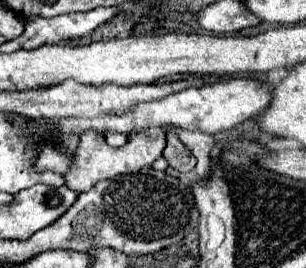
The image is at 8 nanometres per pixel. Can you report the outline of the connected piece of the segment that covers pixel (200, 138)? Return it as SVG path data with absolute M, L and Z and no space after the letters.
M167 127L167 131L175 131L181 139L183 145L195 155L197 165L195 165L195 175L199 181L205 181L211 173L211 149L213 149L213 137L201 131L185 131L185 129L175 129Z

